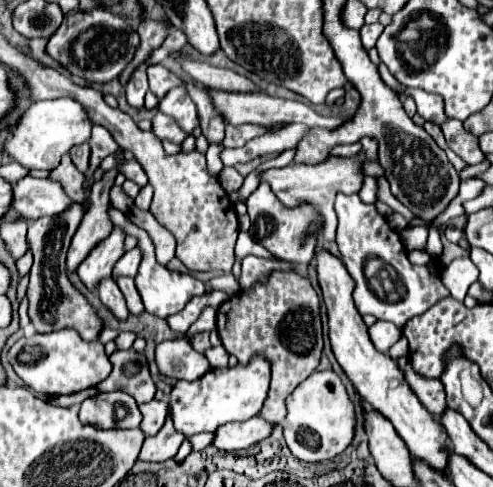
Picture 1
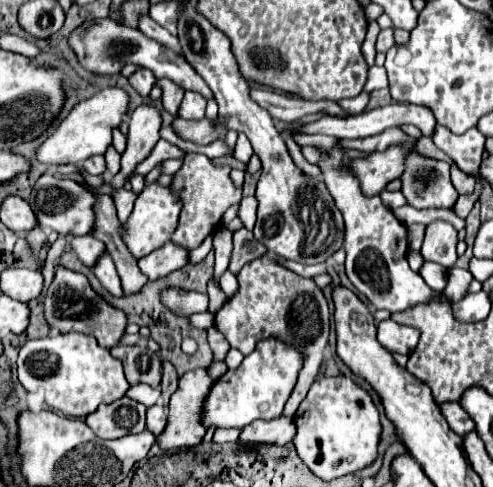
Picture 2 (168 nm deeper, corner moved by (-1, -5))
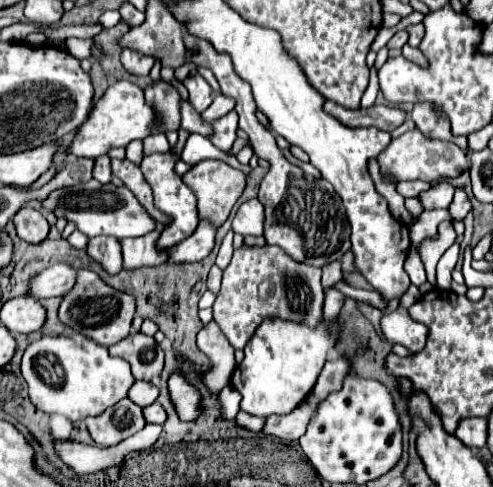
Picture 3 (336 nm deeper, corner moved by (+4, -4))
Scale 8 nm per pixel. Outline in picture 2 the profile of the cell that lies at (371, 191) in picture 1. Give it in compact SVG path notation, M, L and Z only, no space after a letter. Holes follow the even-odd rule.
M385 190L385 192L381 194L381 200L383 200L383 204L385 204L387 208L391 208L391 210L407 204L407 200L405 200L405 196L403 196L401 192L387 192L387 190Z

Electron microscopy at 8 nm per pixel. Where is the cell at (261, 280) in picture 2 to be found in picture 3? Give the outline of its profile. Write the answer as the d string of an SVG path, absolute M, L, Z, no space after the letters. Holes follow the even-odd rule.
M240 247L222 275L222 289L214 301L214 321L234 349L244 349L256 327L268 317L280 317L308 327L322 321L324 293L320 285L322 271L312 265L294 263L280 247Z

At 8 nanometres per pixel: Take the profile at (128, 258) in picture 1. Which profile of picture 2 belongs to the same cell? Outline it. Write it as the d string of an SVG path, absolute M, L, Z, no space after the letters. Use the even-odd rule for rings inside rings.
M167 242L159 250L143 256L139 260L139 268L143 274L149 276L149 280L157 280L167 276L169 272L183 268L187 262L189 262L189 250Z

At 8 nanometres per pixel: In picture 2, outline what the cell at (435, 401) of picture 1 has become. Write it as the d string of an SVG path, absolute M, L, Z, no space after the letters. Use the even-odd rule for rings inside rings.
M457 402L441 404L441 410L443 410L443 416L447 418L449 426L451 426L459 436L465 436L467 432L473 432L473 430L475 430L475 422L471 420L471 416L467 416L467 412L463 412L463 408L461 408Z

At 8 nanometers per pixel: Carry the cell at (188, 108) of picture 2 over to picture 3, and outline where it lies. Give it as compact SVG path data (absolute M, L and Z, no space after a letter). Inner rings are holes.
M188 75L182 83L188 89L188 101L190 101L190 105L198 113L202 113L212 103L212 89L210 89L210 85L204 81L202 75Z

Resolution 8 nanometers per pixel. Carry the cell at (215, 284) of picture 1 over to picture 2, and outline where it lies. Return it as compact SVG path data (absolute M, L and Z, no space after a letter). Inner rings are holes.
M241 228L233 234L233 244L235 244L235 248L233 248L231 264L229 264L229 270L233 274L237 274L247 262L261 258L267 252L267 248L253 238L253 232L249 232L245 228Z

